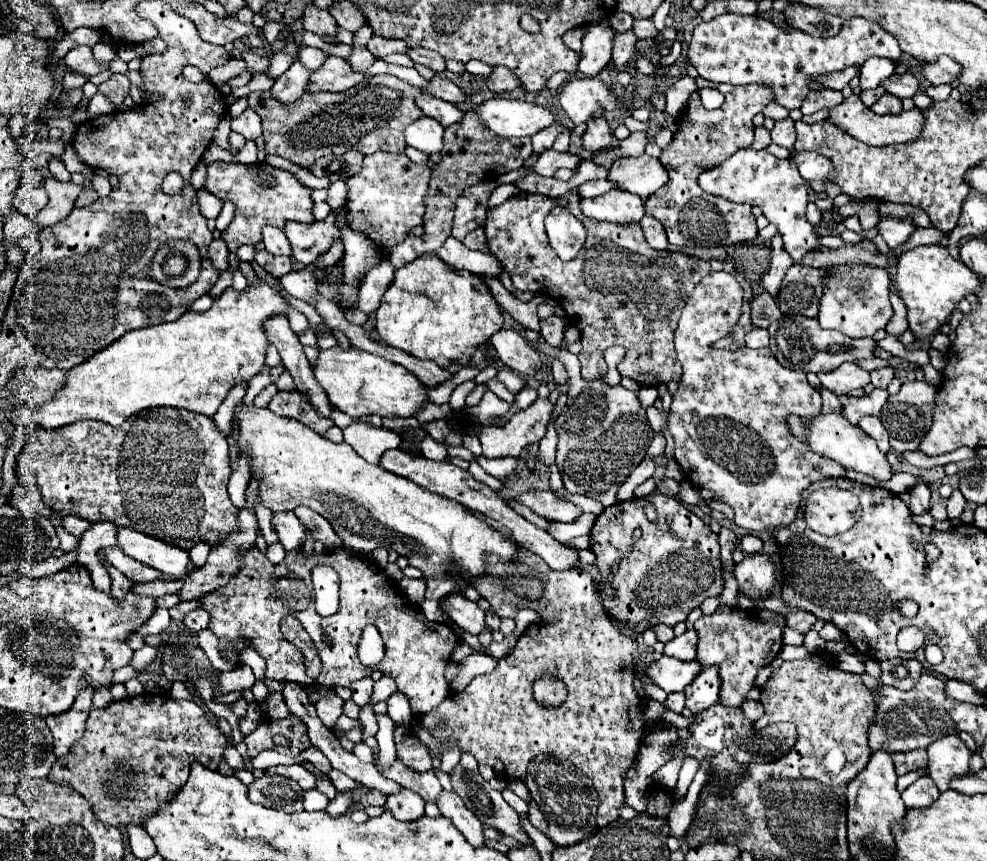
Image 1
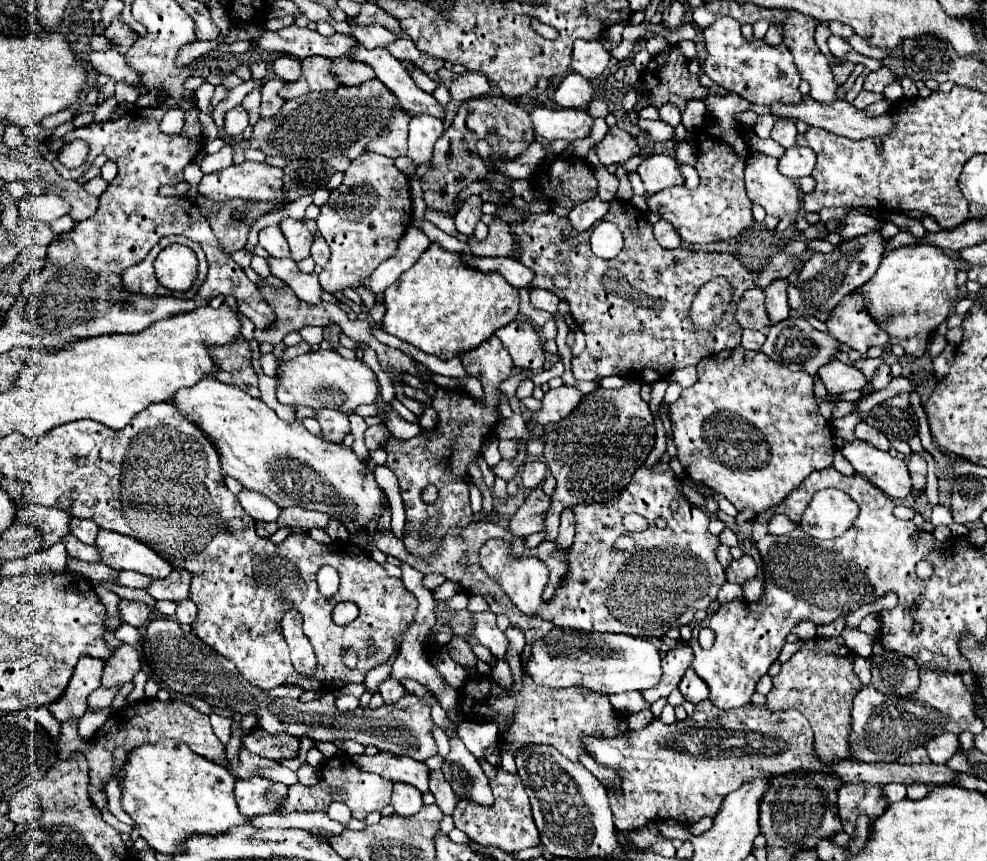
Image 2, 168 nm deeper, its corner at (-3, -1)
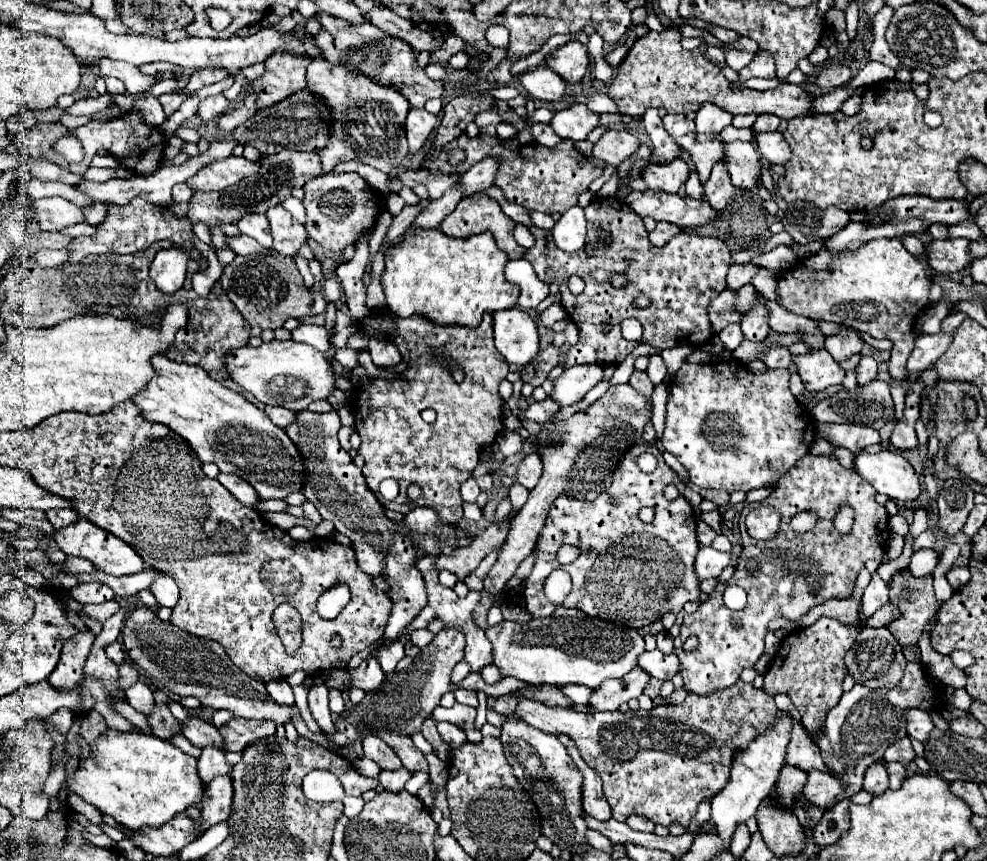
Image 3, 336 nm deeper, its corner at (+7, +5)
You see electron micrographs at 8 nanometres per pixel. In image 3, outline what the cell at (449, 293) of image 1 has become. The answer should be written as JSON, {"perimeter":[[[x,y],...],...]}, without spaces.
{"perimeter":[[[414,229],[408,233],[404,241],[396,243],[386,255],[386,267],[380,277],[386,295],[386,307],[396,317],[420,315],[442,327],[454,327],[454,325],[478,327],[486,311],[510,309],[518,301],[518,287],[510,285],[502,273],[506,261],[508,261],[506,253],[502,253],[496,247],[494,237],[490,233],[480,233],[466,239],[452,239],[448,235],[442,235],[440,231]]]}

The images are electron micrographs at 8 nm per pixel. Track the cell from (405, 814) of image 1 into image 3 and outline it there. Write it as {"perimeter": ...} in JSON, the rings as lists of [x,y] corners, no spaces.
{"perimeter":[[[404,767],[402,769],[396,769],[396,771],[382,771],[378,781],[380,785],[390,791],[390,793],[400,793],[406,785],[406,781],[412,777],[412,773],[408,773]]]}

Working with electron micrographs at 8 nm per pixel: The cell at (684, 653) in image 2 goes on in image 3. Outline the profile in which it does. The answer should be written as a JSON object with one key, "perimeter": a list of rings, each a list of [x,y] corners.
{"perimeter":[[[632,669],[626,677],[622,677],[622,681],[604,681],[604,685],[594,691],[588,705],[594,711],[616,711],[622,703],[640,697],[650,679],[652,677],[644,669]]]}

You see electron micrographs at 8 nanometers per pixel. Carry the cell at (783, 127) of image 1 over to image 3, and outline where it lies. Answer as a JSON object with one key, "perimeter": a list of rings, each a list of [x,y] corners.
{"perimeter":[[[758,115],[758,121],[754,123],[754,131],[756,133],[768,133],[768,131],[778,131],[780,119],[774,115]]]}

